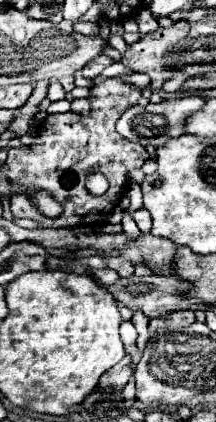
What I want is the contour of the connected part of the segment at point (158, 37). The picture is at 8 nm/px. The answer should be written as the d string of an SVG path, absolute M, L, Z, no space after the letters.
M174 22L170 28L160 28L150 34L144 34L138 42L130 44L128 50L122 54L122 64L130 72L142 72L150 76L150 88L160 90L162 84L174 76L174 70L162 70L160 58L166 54L170 46L184 40L188 36L190 22Z

